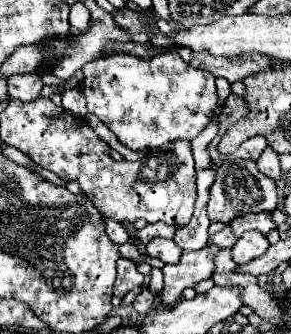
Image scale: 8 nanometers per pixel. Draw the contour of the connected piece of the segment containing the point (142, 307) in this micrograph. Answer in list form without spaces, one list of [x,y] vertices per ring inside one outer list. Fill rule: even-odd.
[[[143,287],[143,291],[135,297],[135,311],[141,313],[141,315],[145,315],[151,309],[153,299],[155,299],[155,295],[151,293],[151,289],[149,287]]]

